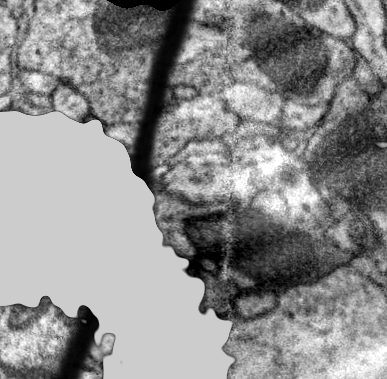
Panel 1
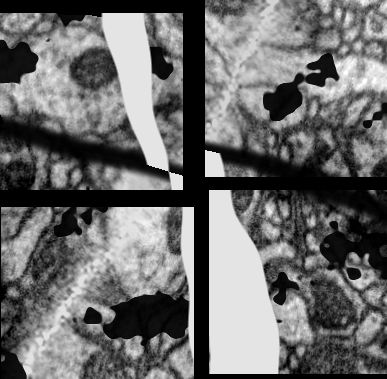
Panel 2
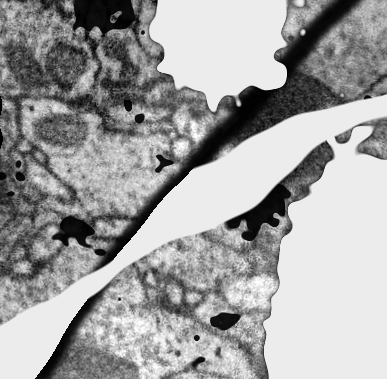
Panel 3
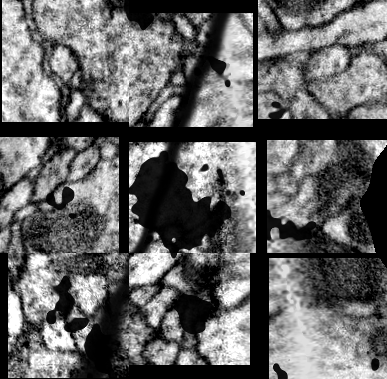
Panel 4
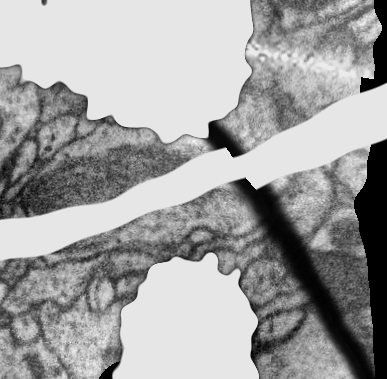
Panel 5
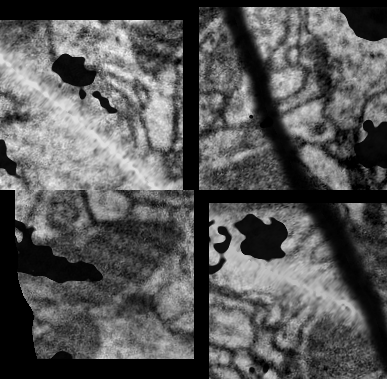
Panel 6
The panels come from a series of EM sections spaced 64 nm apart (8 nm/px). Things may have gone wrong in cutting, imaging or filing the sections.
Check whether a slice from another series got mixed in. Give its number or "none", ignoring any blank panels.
2

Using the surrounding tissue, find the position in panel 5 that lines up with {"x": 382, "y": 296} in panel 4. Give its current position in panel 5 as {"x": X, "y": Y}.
{"x": 353, "y": 310}

